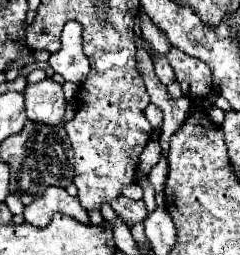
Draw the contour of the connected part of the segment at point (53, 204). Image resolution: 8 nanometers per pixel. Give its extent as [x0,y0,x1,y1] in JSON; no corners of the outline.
[23,186,89,228]

